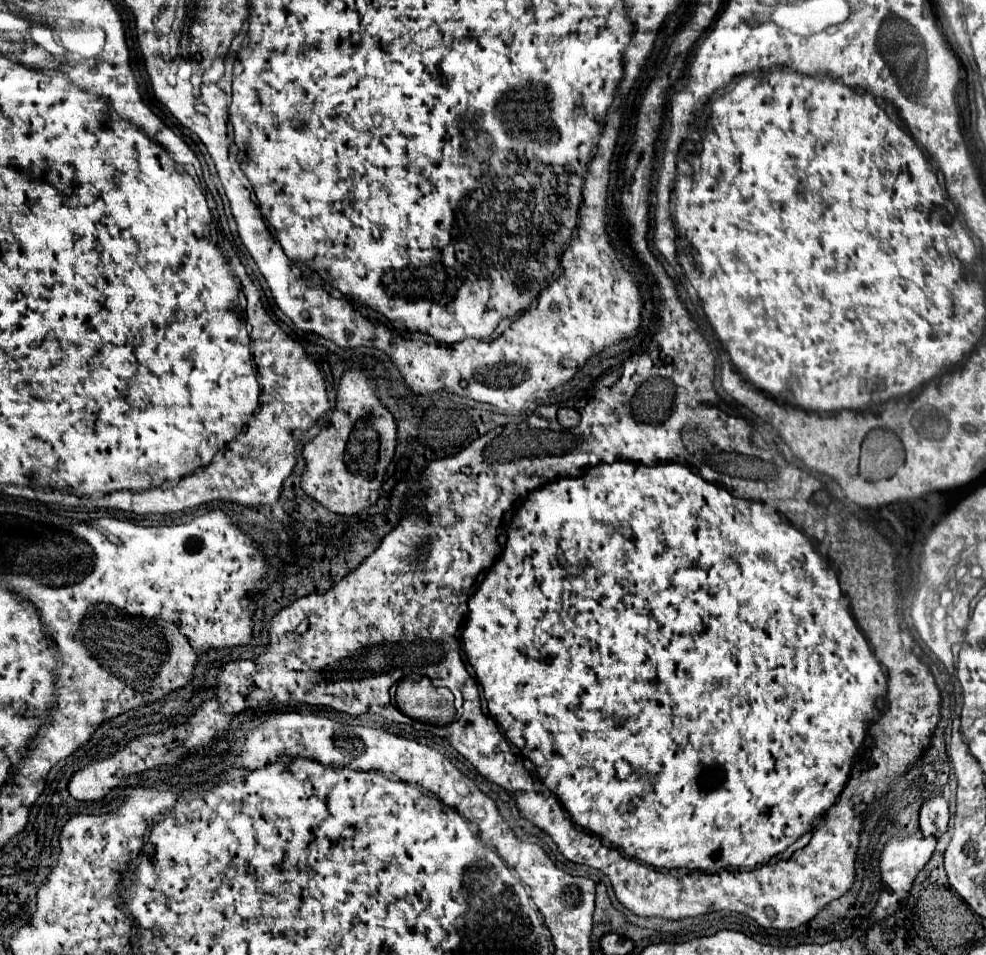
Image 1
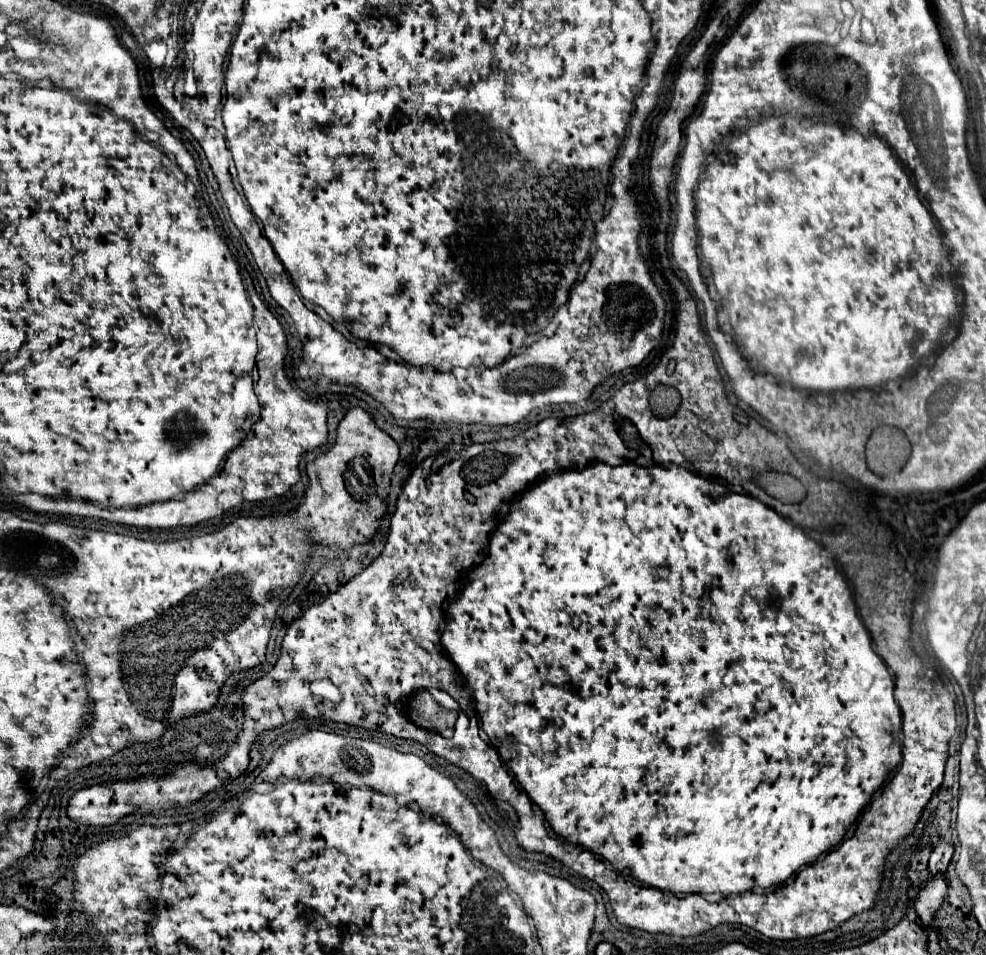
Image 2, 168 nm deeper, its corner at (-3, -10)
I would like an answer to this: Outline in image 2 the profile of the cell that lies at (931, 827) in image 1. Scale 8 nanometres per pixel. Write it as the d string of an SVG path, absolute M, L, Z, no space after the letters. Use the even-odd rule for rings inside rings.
M945 837L945 839L941 839L941 843L939 843L939 845L933 849L933 853L931 853L929 871L931 871L933 875L937 875L937 873L945 875L951 857L953 857L953 845L951 845L951 841Z

